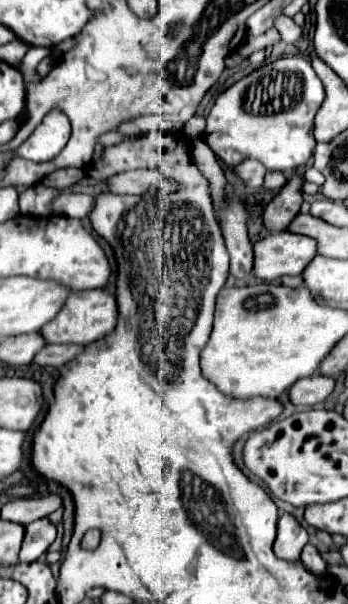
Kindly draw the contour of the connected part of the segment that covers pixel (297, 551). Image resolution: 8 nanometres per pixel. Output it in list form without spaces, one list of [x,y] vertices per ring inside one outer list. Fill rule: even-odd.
[[[281,515],[277,525],[277,539],[273,551],[279,559],[299,561],[303,547],[307,545],[307,531],[291,515]]]

